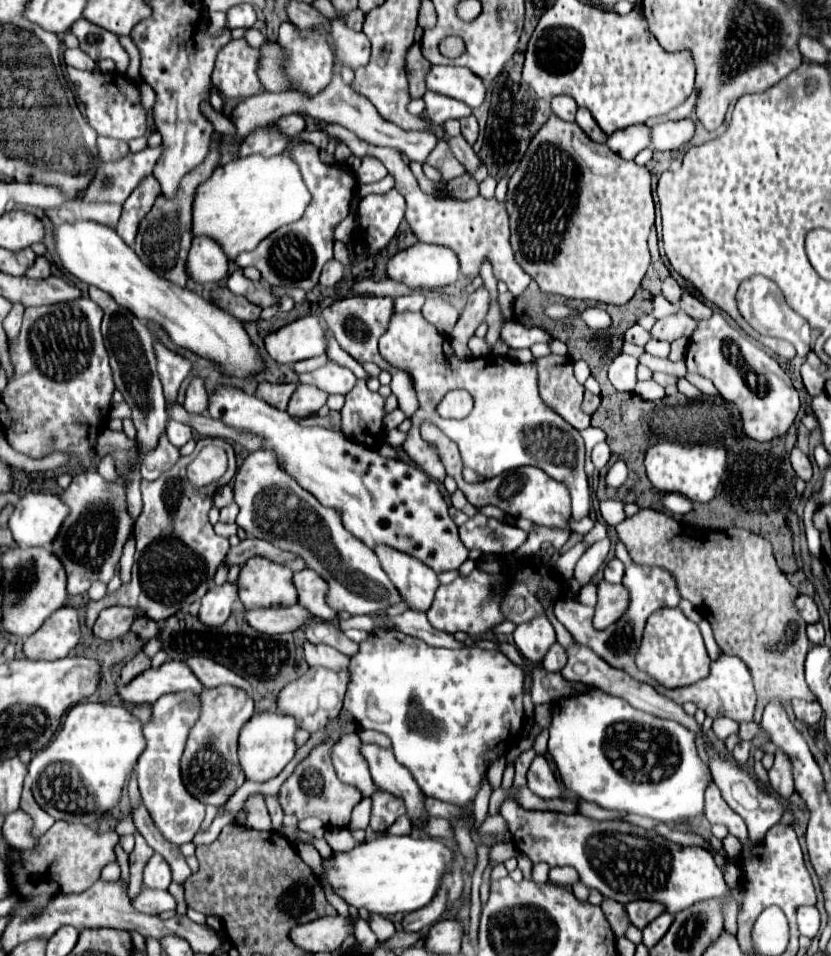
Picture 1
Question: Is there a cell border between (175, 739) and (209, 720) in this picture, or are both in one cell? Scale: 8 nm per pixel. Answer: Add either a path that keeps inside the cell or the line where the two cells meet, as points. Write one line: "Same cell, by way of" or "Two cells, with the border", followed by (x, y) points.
Two cells, with the border (200, 693), (200, 716), (189, 732), (180, 767), (182, 779), (187, 790), (199, 802), (206, 805)

